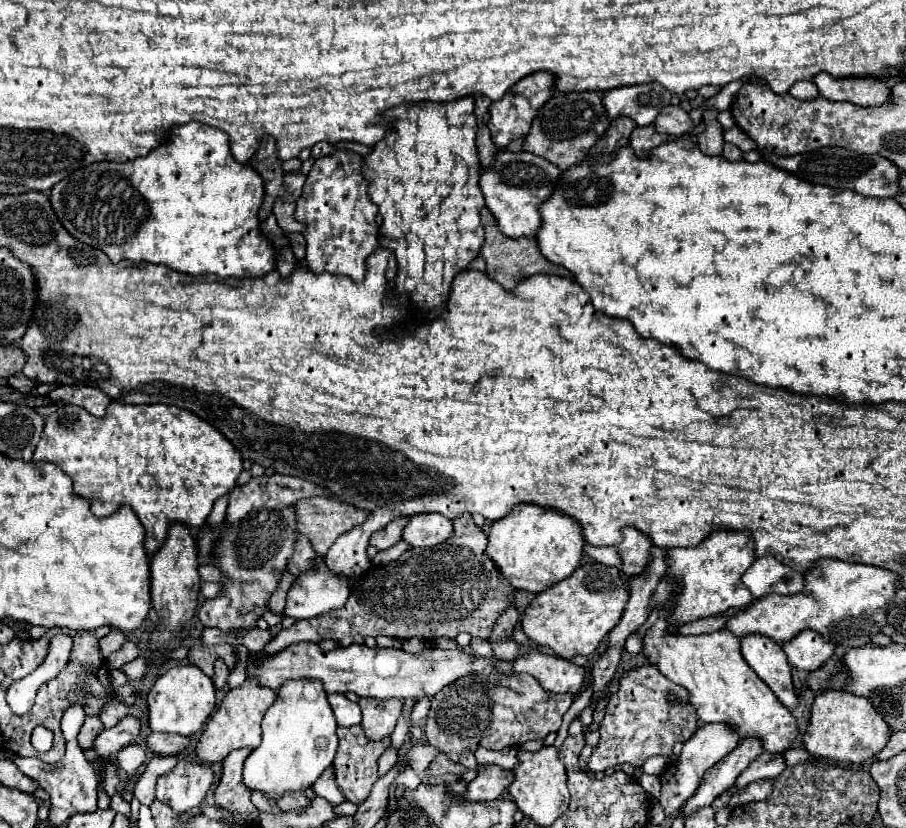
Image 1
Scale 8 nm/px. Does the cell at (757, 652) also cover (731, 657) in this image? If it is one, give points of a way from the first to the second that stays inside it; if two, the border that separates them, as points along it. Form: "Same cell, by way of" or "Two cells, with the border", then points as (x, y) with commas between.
Two cells, with the border (740, 639), (741, 652), (745, 662), (753, 668), (757, 676), (775, 693), (778, 701), (781, 701), (782, 705), (785, 705), (791, 711)

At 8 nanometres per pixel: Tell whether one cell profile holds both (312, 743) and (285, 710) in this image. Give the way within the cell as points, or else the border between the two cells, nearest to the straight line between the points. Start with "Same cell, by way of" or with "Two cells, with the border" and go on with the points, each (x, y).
Same cell, by way of (295, 727)

